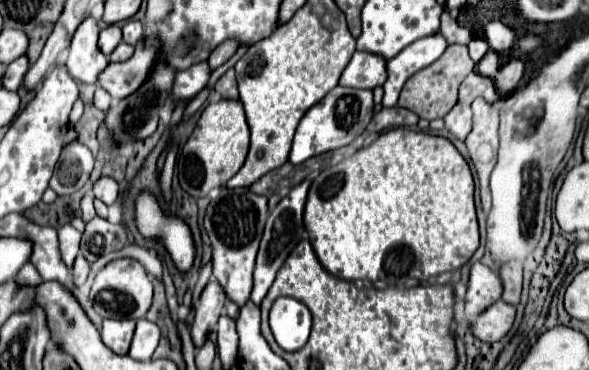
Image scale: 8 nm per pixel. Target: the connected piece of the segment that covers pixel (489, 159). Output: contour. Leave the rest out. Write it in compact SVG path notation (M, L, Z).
M480 97L472 103L472 111L474 111L474 127L470 131L470 137L466 139L466 147L478 173L482 209L484 213L488 213L492 205L488 177L496 165L496 153L498 153L498 111L494 105L488 105Z

